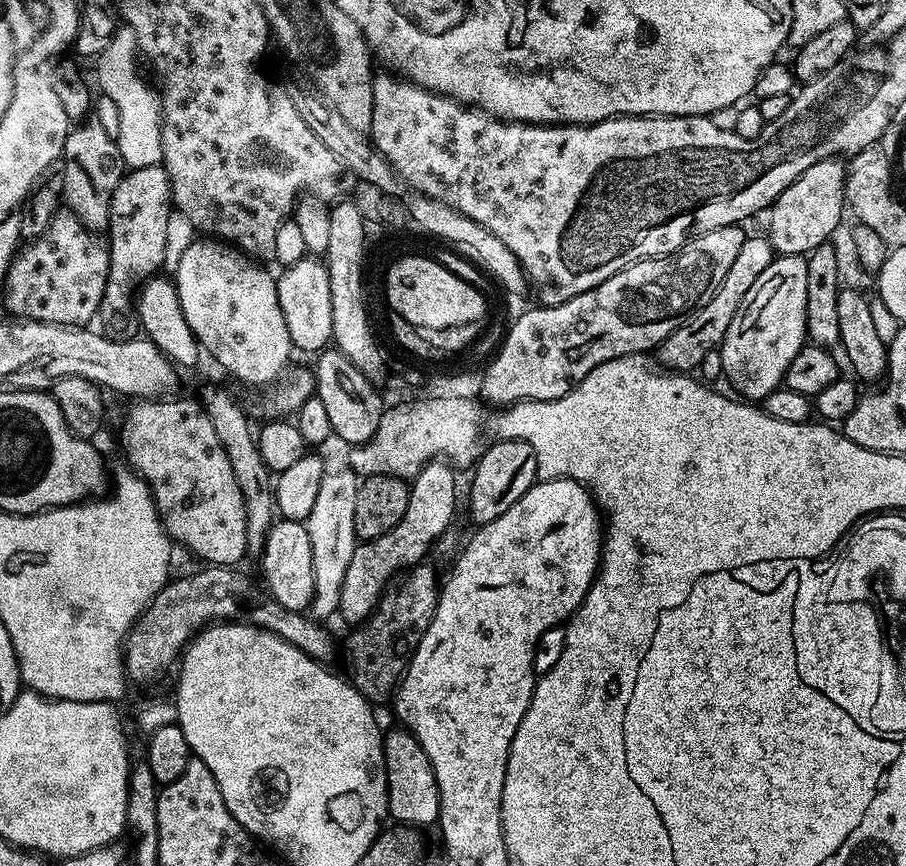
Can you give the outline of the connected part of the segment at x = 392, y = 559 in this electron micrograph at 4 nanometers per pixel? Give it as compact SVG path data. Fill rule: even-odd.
M443 459L427 464L410 481L406 514L402 514L402 522L376 540L357 543L354 558L350 558L350 566L346 570L346 578L342 578L338 609L338 616L349 620L349 625L356 626L367 620L380 603L381 596L385 595L389 587L388 579L395 572L403 573L421 563L427 557L424 555L431 550L432 543L451 526L452 515L456 512L456 476L451 467L453 465Z

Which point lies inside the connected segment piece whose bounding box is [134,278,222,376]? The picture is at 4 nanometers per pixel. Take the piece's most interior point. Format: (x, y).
(158, 305)

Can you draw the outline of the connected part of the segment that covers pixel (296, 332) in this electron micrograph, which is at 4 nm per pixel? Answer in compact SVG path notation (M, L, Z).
M305 258L287 265L281 276L275 277L278 290L278 306L282 308L282 318L286 320L286 330L290 332L293 349L311 354L319 354L329 347L332 340L332 307L330 306L330 278L328 269L319 259Z

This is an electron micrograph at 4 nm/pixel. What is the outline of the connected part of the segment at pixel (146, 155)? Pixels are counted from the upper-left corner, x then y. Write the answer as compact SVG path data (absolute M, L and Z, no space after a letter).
M121 27L104 45L100 64L100 88L103 95L118 106L119 131L115 138L120 153L129 169L154 167L162 161L162 138L160 137L160 98L144 85L142 77L136 73L138 41L131 27Z

